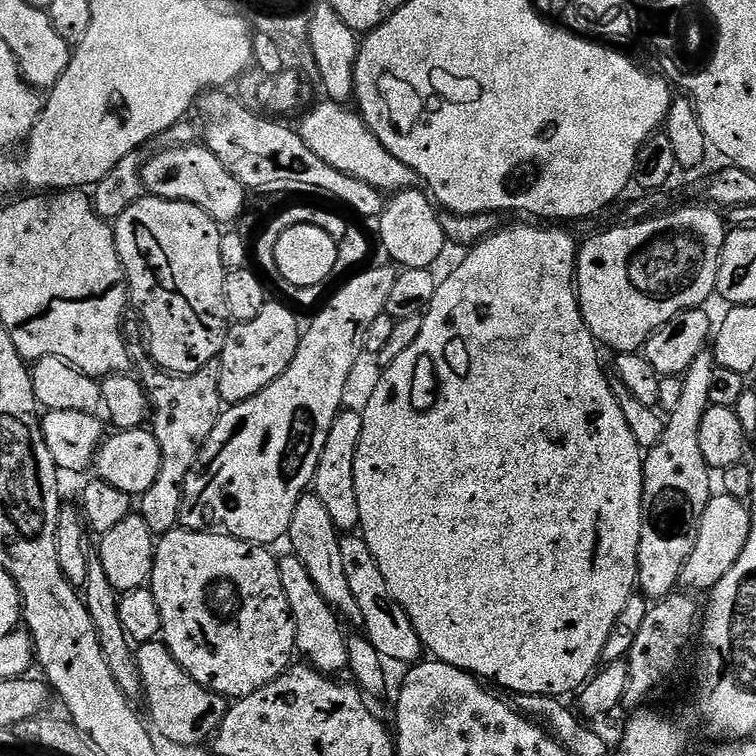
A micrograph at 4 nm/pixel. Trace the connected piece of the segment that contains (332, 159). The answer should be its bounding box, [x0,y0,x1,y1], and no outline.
[298,100,419,194]

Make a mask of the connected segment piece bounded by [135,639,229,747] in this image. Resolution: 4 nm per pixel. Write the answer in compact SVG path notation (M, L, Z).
M159 639L151 640L149 644L139 645L135 649L136 662L143 684L143 699L148 699L148 712L151 727L182 746L204 746L215 736L220 723L228 713L229 705L225 697L217 692L204 688L170 654L170 650Z

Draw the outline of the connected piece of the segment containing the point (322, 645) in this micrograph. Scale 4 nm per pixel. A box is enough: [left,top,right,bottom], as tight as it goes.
[278,554,348,674]

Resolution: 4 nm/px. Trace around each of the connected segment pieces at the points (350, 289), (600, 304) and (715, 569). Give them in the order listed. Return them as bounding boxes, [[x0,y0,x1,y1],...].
[[179,267,398,546],[576,202,729,354],[680,494,754,593]]

